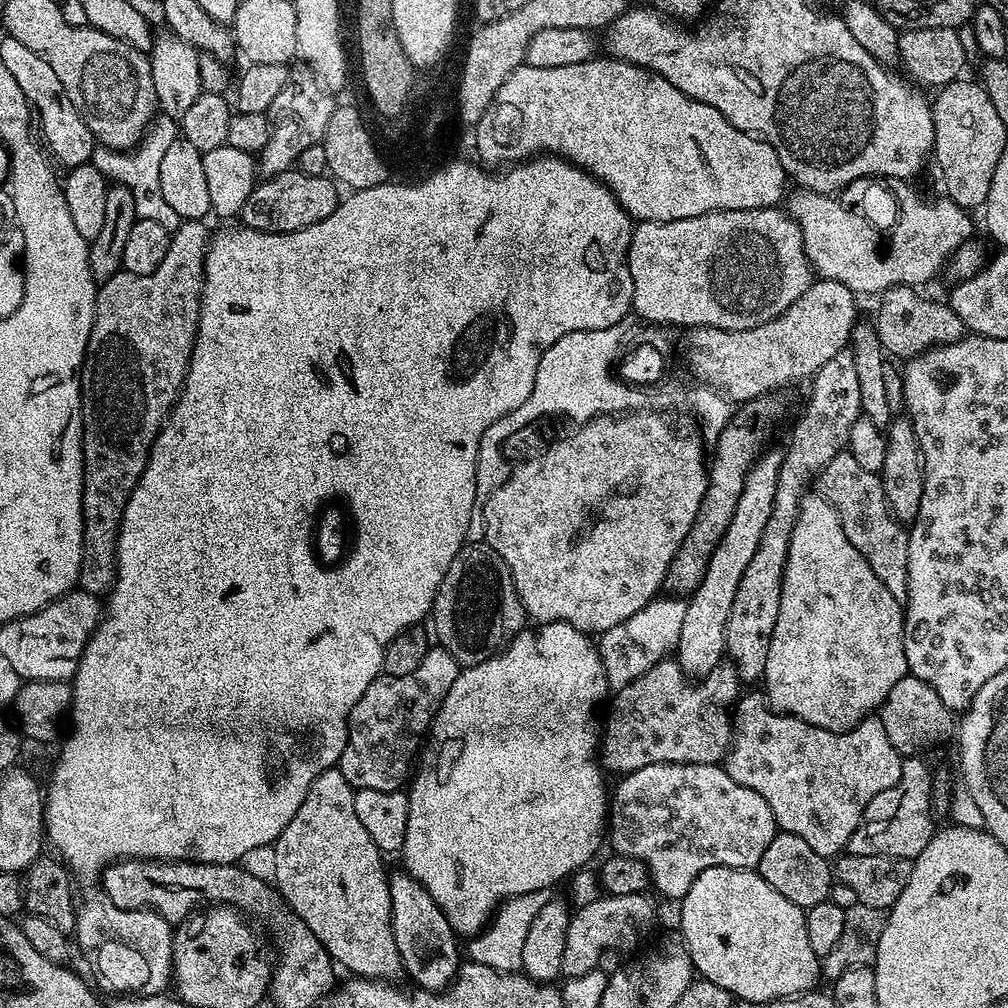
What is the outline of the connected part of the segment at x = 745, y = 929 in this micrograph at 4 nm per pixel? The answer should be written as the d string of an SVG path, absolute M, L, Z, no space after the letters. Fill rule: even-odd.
M707 868L702 870L702 874L698 874L698 878L694 878L694 882L683 900L679 901L678 908L680 908L680 928L684 931L682 943L690 954L693 969L703 979L714 982L718 986L725 988L727 992L732 993L737 1001L766 1002L767 1000L787 1000L813 991L819 985L816 983L821 983L822 960L821 957L814 954L814 950L810 950L810 937L806 935L805 909L794 906L794 902L790 902L790 898L782 898L782 894L778 894L778 890L774 890L774 886L770 886L760 877L759 871L746 868Z

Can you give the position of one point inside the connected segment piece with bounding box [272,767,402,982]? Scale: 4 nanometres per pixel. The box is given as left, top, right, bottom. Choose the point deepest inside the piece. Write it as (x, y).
(328, 871)

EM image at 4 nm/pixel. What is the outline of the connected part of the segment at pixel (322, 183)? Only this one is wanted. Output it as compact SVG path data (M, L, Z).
M289 170L257 182L252 187L250 198L246 198L246 206L242 206L238 220L243 227L253 228L259 232L297 232L306 226L314 226L314 222L322 222L322 218L330 218L330 214L334 214L334 210L340 205L341 199L342 192L335 179L327 175L311 176Z

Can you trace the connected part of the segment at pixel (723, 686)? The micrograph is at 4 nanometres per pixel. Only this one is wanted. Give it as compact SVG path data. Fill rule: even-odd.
M675 659L659 660L650 666L650 670L646 670L646 674L634 678L630 686L619 689L611 697L612 709L608 712L608 724L606 720L602 732L599 759L609 773L612 771L620 772L619 774L642 770L642 766L655 764L720 764L732 746L734 724L730 719L730 709L741 695L742 681L730 662L721 662L714 670L693 682L684 675Z

